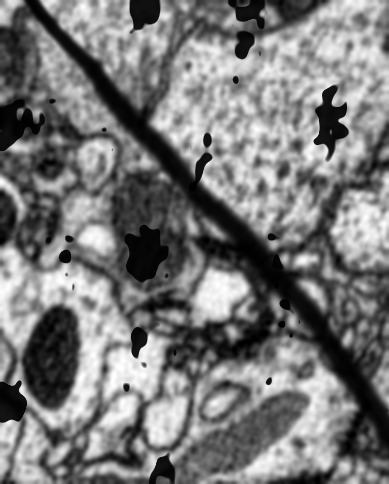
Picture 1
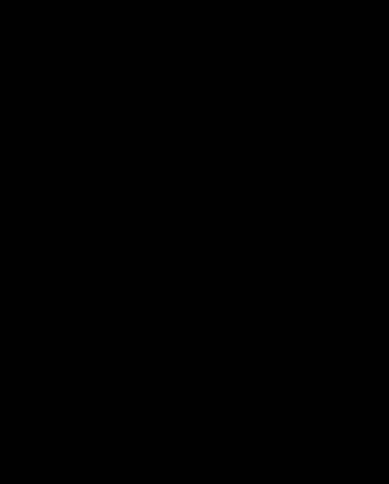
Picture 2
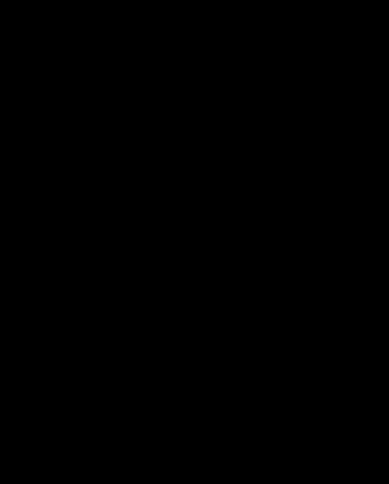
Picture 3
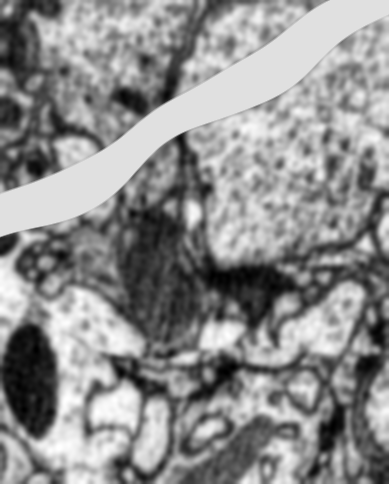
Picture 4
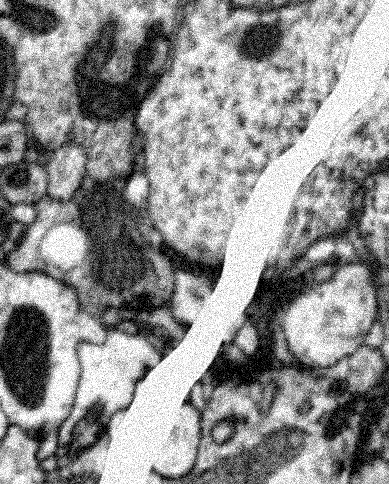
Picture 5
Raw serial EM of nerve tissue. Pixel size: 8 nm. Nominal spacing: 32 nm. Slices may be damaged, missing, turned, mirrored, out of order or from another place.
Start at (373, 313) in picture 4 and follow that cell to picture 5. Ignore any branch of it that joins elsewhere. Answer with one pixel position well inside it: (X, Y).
(375, 339)

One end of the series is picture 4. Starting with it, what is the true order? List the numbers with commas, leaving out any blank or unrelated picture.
4, 1, 5

